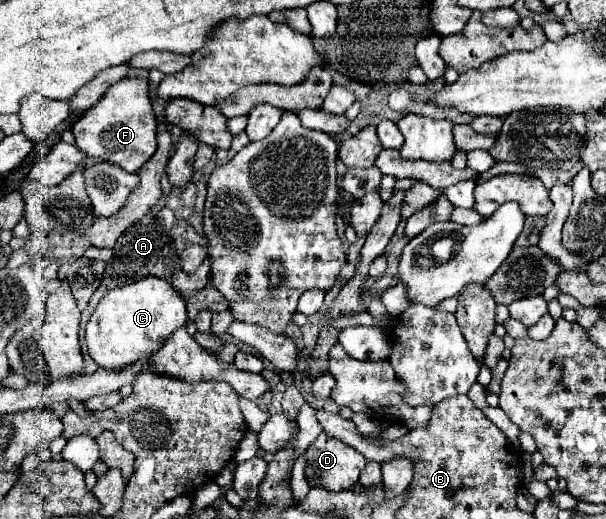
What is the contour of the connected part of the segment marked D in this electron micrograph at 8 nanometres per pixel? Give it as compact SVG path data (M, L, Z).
M319 434L305 452L305 478L309 486L325 486L341 492L357 484L367 460L345 442Z

